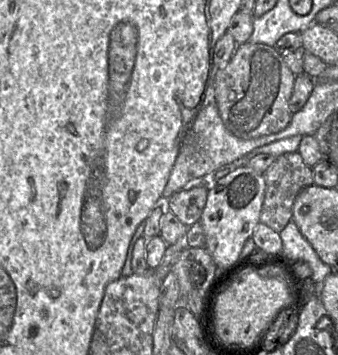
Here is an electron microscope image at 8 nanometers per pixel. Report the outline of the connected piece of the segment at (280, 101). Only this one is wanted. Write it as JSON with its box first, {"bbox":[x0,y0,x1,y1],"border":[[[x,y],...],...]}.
{"bbox":[214,42,295,140],"border":[[[250,42],[238,45],[230,61],[215,74],[214,98],[226,129],[239,139],[251,140],[286,128],[293,116],[289,101],[295,79],[274,47]]]}

